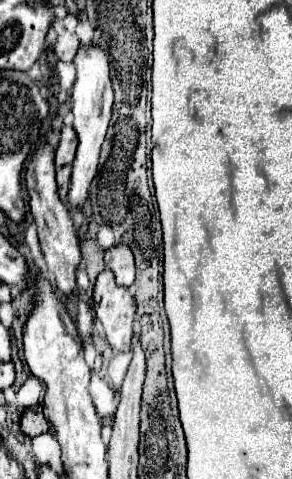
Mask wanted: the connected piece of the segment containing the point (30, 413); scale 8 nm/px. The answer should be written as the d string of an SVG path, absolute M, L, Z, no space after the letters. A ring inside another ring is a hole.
M41 405L31 407L31 409L27 409L23 413L23 417L21 417L21 429L29 437L37 437L37 435L49 433L49 421L45 419Z

